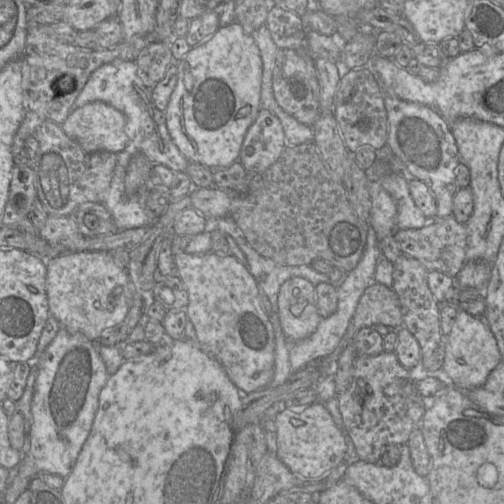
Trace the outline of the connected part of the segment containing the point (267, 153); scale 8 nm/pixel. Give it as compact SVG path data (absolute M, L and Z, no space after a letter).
M261 108L245 135L239 161L249 175L263 173L278 160L285 147L279 118Z

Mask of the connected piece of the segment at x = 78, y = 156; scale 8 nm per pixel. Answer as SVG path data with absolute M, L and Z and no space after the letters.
M45 120L33 135L38 141L38 151L31 168L34 172L34 186L37 199L48 216L63 217L80 204L102 203L105 199L117 163L117 153L87 153L62 130L61 125Z

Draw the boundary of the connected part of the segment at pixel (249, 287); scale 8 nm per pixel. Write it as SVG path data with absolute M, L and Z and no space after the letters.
M181 252L174 255L176 274L188 292L186 314L192 322L198 347L225 371L232 384L249 394L267 387L274 377L275 339L265 313L260 287L249 270L231 254Z

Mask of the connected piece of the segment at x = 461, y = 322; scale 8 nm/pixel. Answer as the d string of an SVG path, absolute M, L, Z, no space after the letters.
M459 310L452 331L445 339L446 354L442 372L449 384L462 391L482 386L489 374L501 363L502 357L494 334L484 318Z

